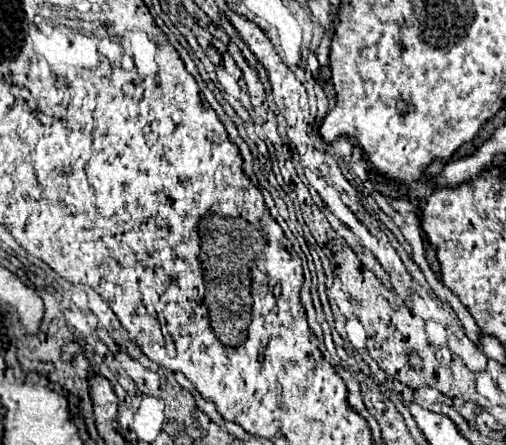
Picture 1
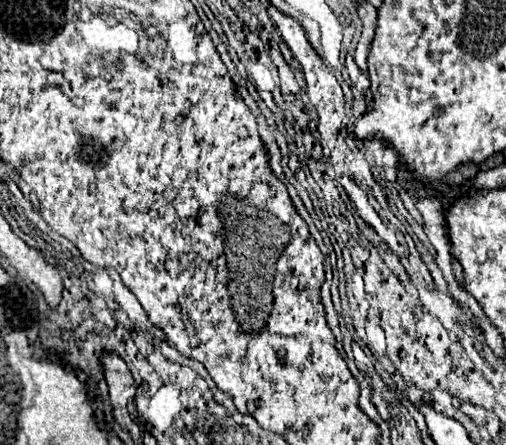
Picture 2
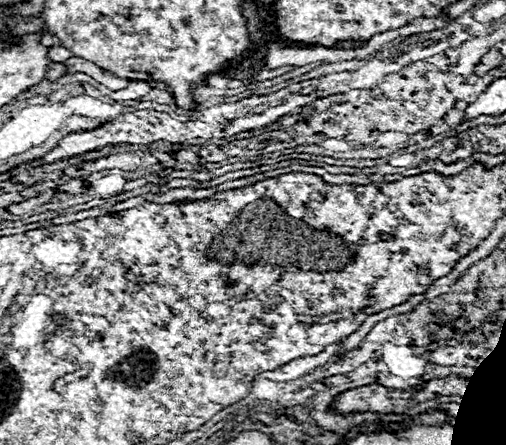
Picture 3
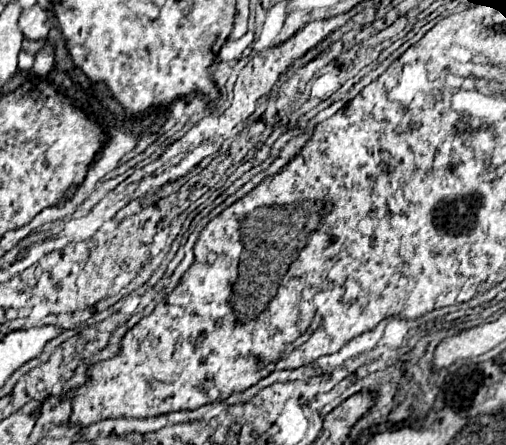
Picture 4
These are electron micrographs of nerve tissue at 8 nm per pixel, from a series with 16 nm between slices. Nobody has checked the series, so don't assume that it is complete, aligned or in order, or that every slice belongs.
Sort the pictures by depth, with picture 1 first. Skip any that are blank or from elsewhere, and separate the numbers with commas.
1, 2, 3, 4

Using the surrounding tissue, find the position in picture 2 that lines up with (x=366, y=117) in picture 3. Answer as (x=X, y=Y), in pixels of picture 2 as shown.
(x=392, y=309)

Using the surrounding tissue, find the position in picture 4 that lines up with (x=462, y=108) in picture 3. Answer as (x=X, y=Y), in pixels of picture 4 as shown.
(x=52, y=322)

